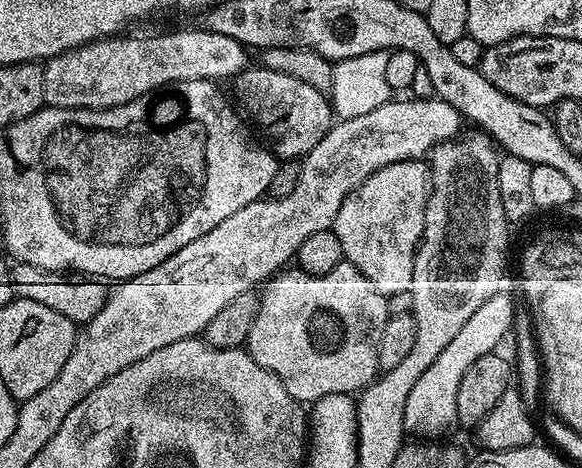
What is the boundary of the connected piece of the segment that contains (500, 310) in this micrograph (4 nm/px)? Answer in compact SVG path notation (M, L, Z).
M500 293L489 297L489 301L485 301L485 305L481 305L481 309L477 309L477 313L473 313L473 317L465 321L465 325L461 325L457 337L453 337L453 341L449 341L449 345L445 345L445 350L438 355L437 361L433 361L433 365L429 365L425 373L421 373L417 385L413 385L405 400L403 429L408 436L419 441L439 441L446 436L443 435L446 431L456 430L459 422L457 389L461 386L461 377L465 377L469 365L473 365L477 357L492 354L498 348L495 346L512 334L516 310L517 304L507 293Z

